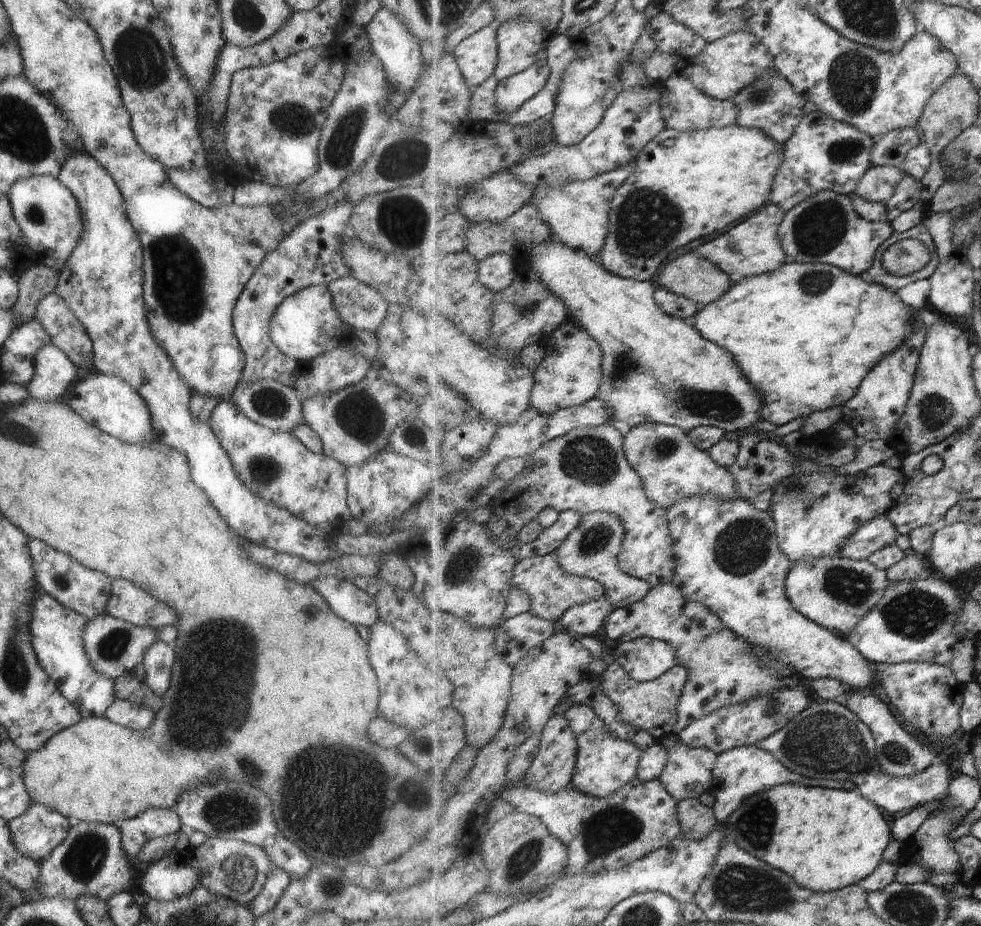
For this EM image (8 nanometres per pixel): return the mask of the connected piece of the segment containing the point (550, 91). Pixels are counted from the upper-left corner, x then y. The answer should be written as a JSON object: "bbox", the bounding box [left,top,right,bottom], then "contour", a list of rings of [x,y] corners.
{"bbox":[507,74,563,125],"contour":[[[553,74],[550,76],[548,83],[537,96],[523,103],[516,113],[507,118],[507,122],[512,125],[526,125],[531,122],[551,118],[556,109],[556,98],[563,87],[559,78]]]}

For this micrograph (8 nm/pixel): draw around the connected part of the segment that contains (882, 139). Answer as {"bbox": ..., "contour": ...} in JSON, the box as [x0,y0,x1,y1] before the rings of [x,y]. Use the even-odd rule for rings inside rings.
{"bbox":[872,126,920,167],"contour":[[[913,126],[889,131],[877,138],[872,161],[875,167],[902,167],[911,149],[920,144],[919,132]]]}

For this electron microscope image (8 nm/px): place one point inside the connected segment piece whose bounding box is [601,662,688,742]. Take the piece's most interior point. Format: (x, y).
(652, 705)

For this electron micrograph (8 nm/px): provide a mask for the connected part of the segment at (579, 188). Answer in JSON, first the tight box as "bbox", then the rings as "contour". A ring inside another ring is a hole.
{"bbox":[529,158,637,258],"contour":[[[637,158],[627,166],[589,180],[575,181],[560,187],[536,187],[529,203],[539,209],[541,218],[551,227],[555,238],[559,238],[572,249],[587,253],[591,258],[598,258],[609,234],[613,197],[632,175],[636,162]]]}

